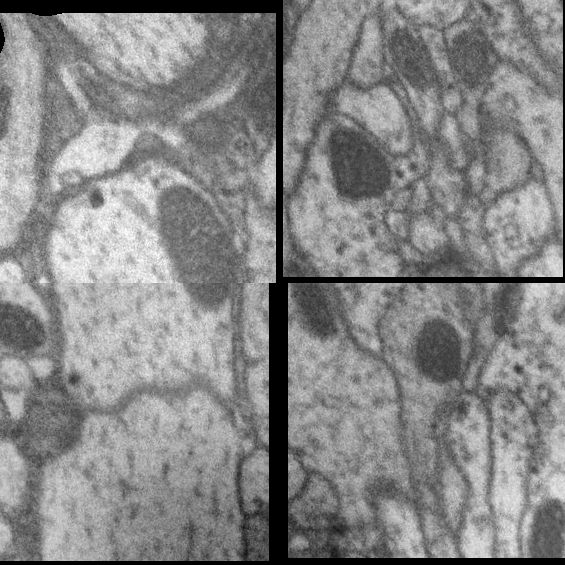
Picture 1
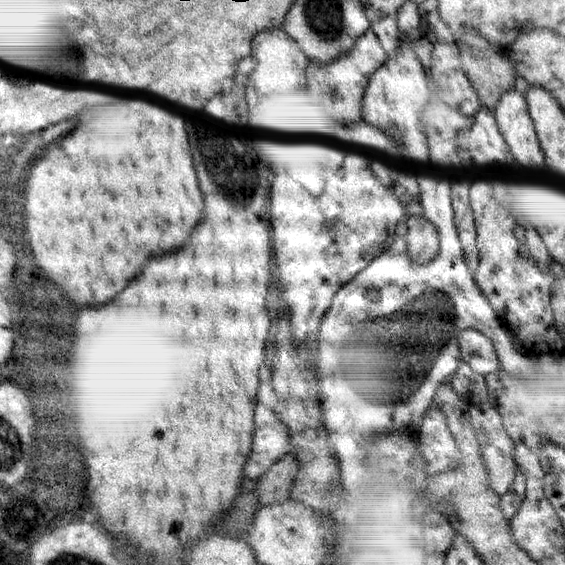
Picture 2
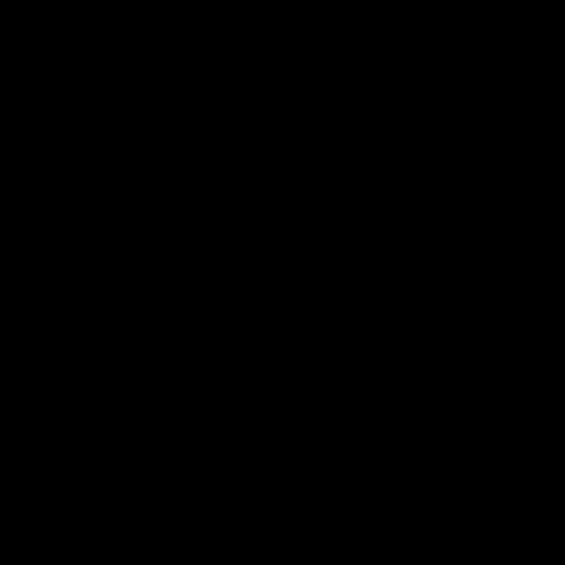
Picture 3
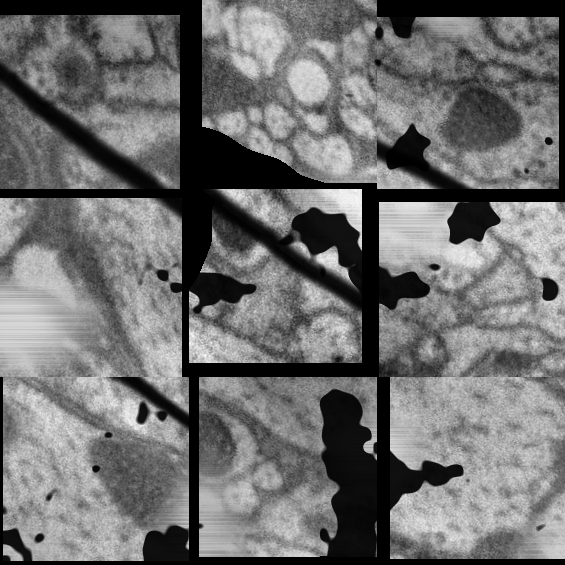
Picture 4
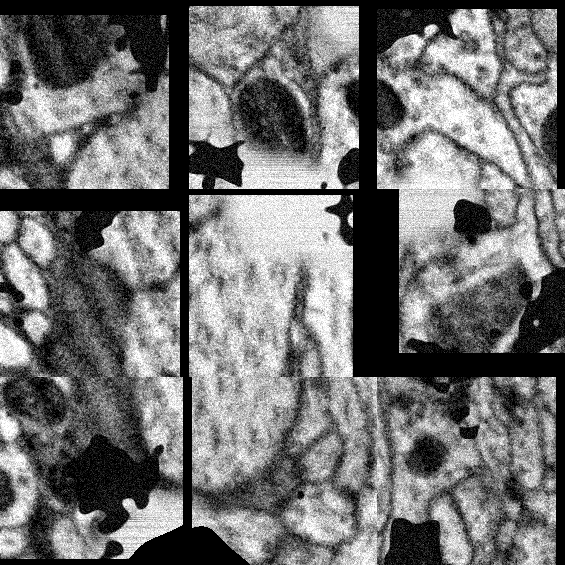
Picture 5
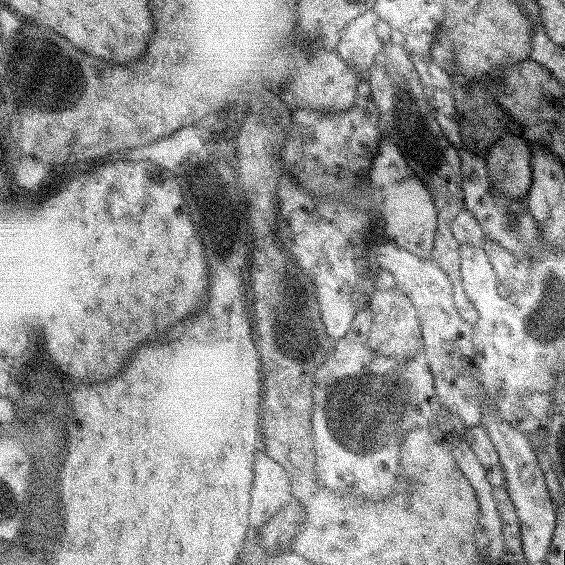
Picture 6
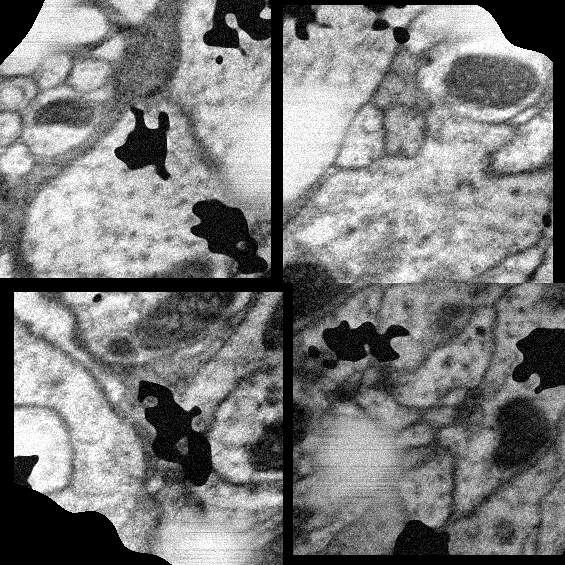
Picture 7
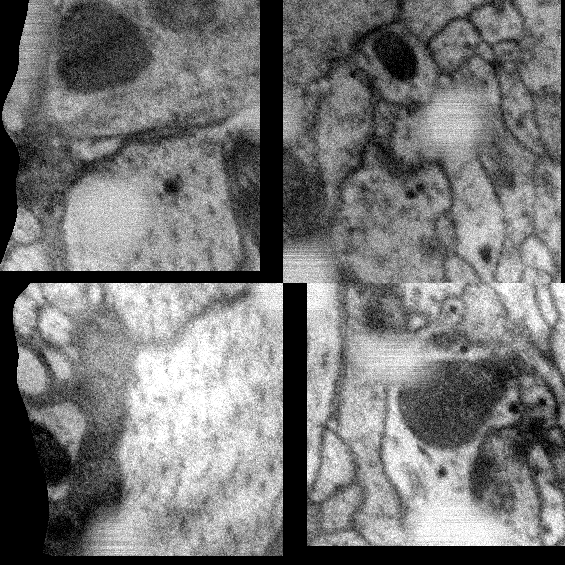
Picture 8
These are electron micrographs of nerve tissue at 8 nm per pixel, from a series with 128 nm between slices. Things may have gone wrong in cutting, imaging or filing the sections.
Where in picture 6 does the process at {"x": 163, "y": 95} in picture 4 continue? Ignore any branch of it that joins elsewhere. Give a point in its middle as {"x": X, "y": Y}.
{"x": 359, "y": 42}

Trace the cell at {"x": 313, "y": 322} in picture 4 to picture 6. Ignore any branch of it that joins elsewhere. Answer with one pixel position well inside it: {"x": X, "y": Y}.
{"x": 271, "y": 489}

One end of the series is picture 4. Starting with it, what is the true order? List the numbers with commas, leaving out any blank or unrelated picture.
4, 1, 7, 6, 8, 2, 5

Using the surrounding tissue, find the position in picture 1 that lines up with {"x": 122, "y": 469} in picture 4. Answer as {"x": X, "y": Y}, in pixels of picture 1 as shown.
{"x": 207, "y": 296}

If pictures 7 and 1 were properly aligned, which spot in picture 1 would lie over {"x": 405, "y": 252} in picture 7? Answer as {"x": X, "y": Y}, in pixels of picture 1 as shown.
{"x": 381, "y": 407}

